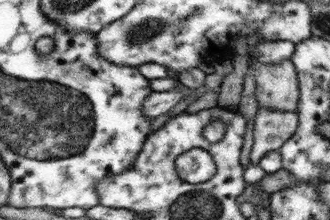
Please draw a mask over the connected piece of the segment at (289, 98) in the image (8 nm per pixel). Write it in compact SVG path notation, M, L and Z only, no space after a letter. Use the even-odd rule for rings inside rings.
M249 57L248 68L255 80L255 95L260 108L297 112L299 87L297 69L291 60L262 63Z

